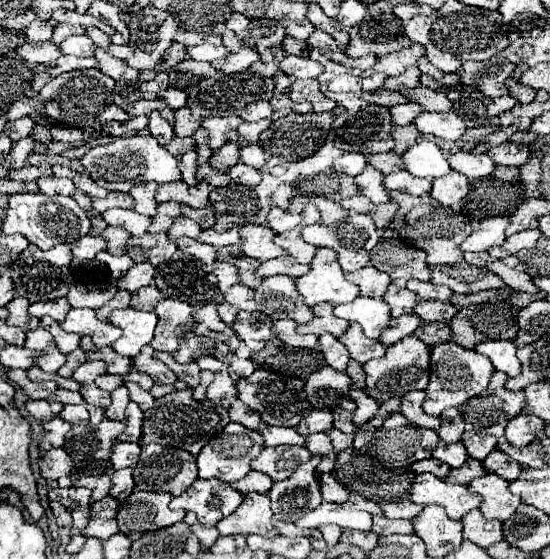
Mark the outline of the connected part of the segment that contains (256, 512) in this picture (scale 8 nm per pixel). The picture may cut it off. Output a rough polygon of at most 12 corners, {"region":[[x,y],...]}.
{"region":[[244,496],[244,506],[216,524],[222,536],[278,536],[270,496]]}

